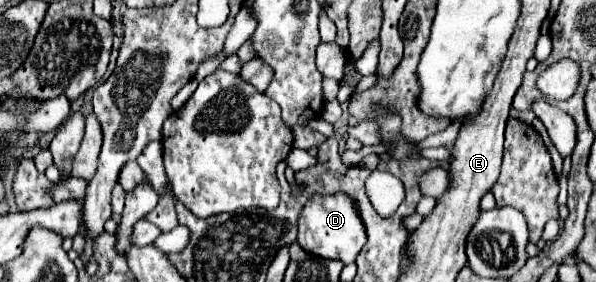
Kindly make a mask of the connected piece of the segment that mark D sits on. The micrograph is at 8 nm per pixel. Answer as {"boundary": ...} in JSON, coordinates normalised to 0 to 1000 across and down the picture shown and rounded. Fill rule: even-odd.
{"boundary":[[[529,691],[505,748],[498,862],[522,904],[572,926],[576,940],[586,940],[599,918],[612,855],[616,855],[612,805],[602,777],[596,720],[579,691],[552,691],[552,699]]]}

